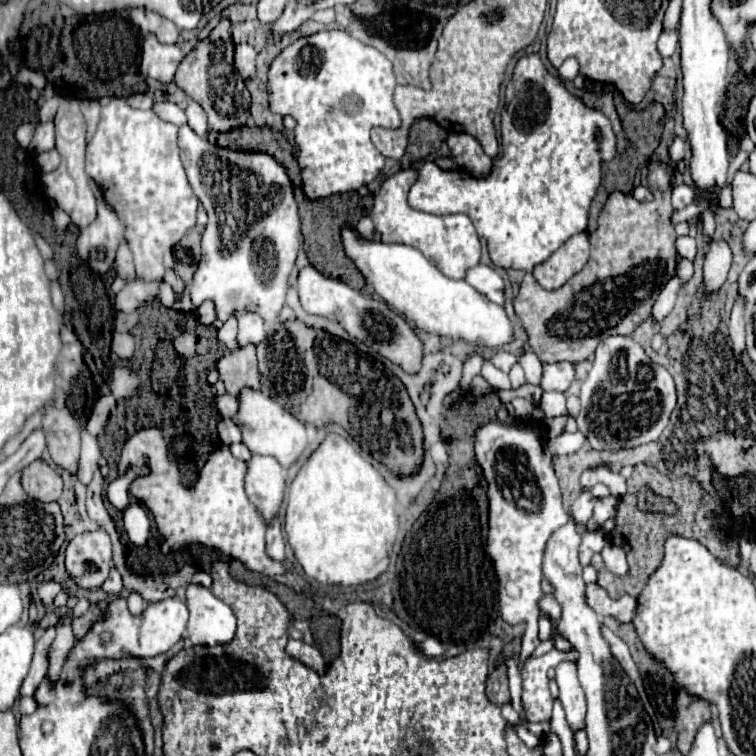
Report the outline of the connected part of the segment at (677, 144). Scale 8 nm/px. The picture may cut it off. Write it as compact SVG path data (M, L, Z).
M675 138L671 142L671 146L669 146L669 158L671 158L673 164L677 164L677 162L681 162L685 158L685 142L681 138Z

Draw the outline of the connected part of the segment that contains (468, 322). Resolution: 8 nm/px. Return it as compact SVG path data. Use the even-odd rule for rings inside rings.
M343 228L343 244L347 256L357 264L367 284L373 286L389 308L403 314L419 330L453 340L465 340L483 348L501 348L503 344L515 340L513 322L503 306L487 300L487 296L477 292L465 280L451 280L443 276L417 248L365 240L351 228Z

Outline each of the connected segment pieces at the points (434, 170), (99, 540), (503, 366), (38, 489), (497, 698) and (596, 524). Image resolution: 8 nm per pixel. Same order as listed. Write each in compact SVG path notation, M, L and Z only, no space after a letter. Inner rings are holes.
M529 54L525 58L521 58L515 66L515 74L505 90L505 110L501 112L501 156L495 158L493 162L493 172L485 178L485 180L477 180L473 178L471 174L467 174L465 170L441 170L435 162L424 162L419 169L419 178L417 182L411 186L411 192L409 192L409 204L415 208L415 210L421 210L421 212L427 212L427 214L437 214L437 216L445 216L445 214L457 214L457 212L463 212L467 214L475 228L477 228L477 234L481 238L487 240L487 246L489 246L489 256L493 260L495 266L501 266L501 268L517 268L517 270L525 270L525 272L531 272L537 264L545 262L563 242L567 242L571 236L579 234L579 232L585 232L588 226L588 213L591 204L591 200L595 198L597 194L597 188L599 188L599 182L601 182L601 158L615 158L617 156L617 150L615 150L615 134L611 130L611 122L605 114L597 112L597 110L591 110L587 108L579 98L575 98L573 94L569 94L565 90L565 86L561 84L559 78L551 76L541 58L537 54Z
M105 532L79 534L65 550L69 578L85 590L99 590L111 570L111 540Z
M497 352L495 356L491 356L491 362L499 368L499 370L503 370L503 372L509 372L511 370L511 366L513 364L517 364L517 356L513 356L513 354L509 354L509 352Z
M39 458L21 470L21 486L31 498L41 502L53 502L61 496L63 482L59 474Z
M505 664L497 666L497 668L489 674L489 680L487 680L487 698L489 698L493 704L497 704L497 706L503 706L503 704L509 704L509 702L511 702Z
M613 496L603 497L598 501L598 506L594 509L587 524L587 532L595 532L602 527L603 523L616 514L618 500Z

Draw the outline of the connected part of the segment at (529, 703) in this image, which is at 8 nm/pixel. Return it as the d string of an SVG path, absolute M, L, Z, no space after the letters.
M553 648L541 658L529 658L525 660L521 668L521 680L523 680L523 712L529 722L545 722L551 720L551 708L553 708L553 698L547 686L547 670L551 666L561 664L563 660L577 662L579 652L575 648L567 652L559 652Z

